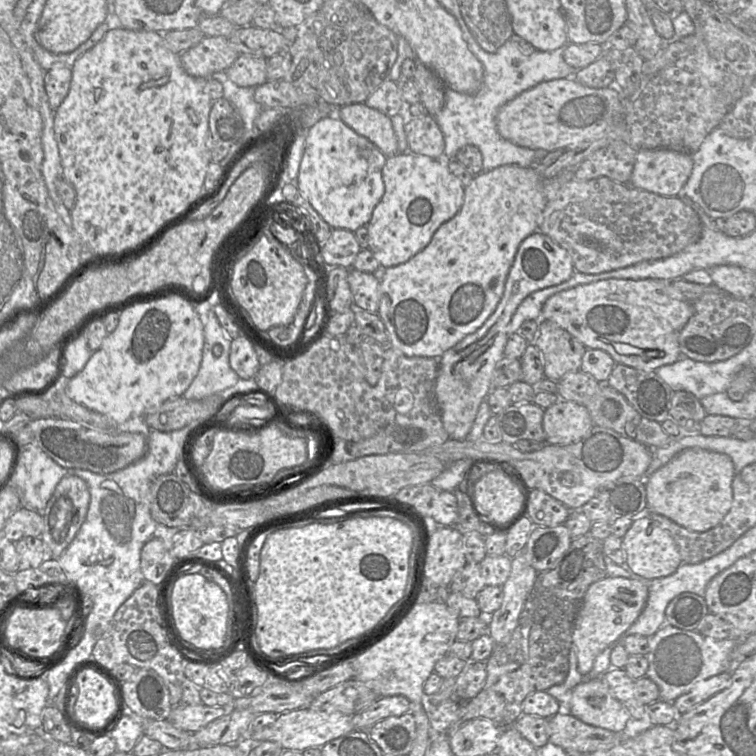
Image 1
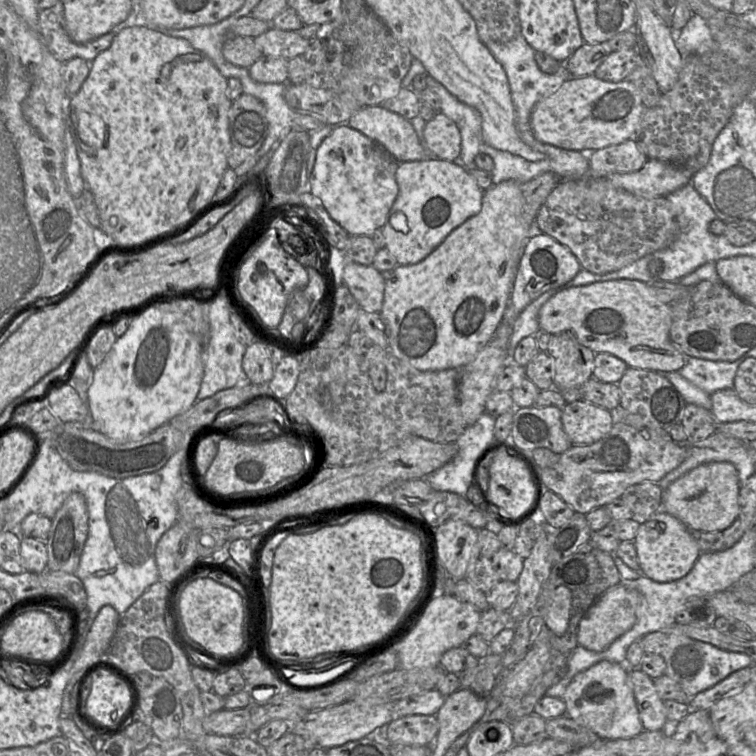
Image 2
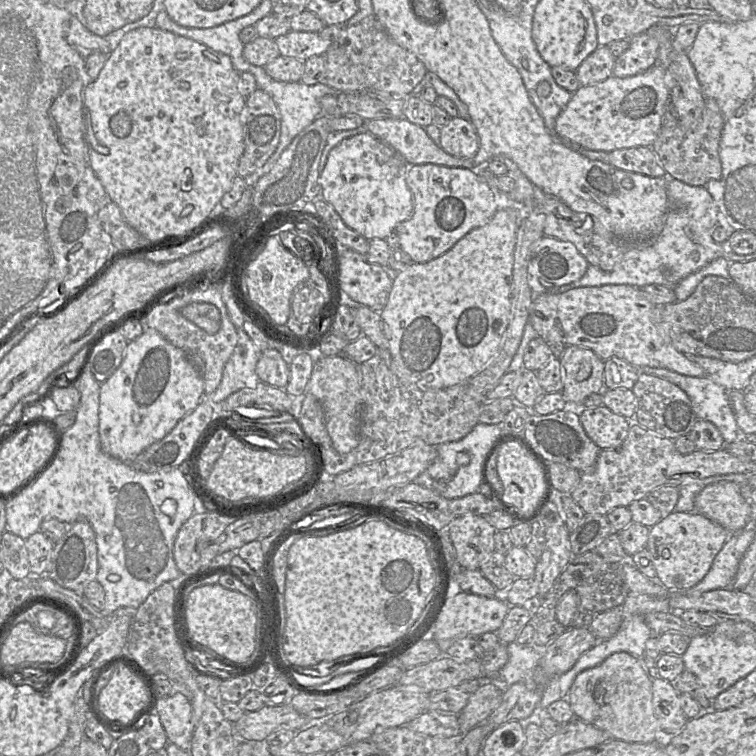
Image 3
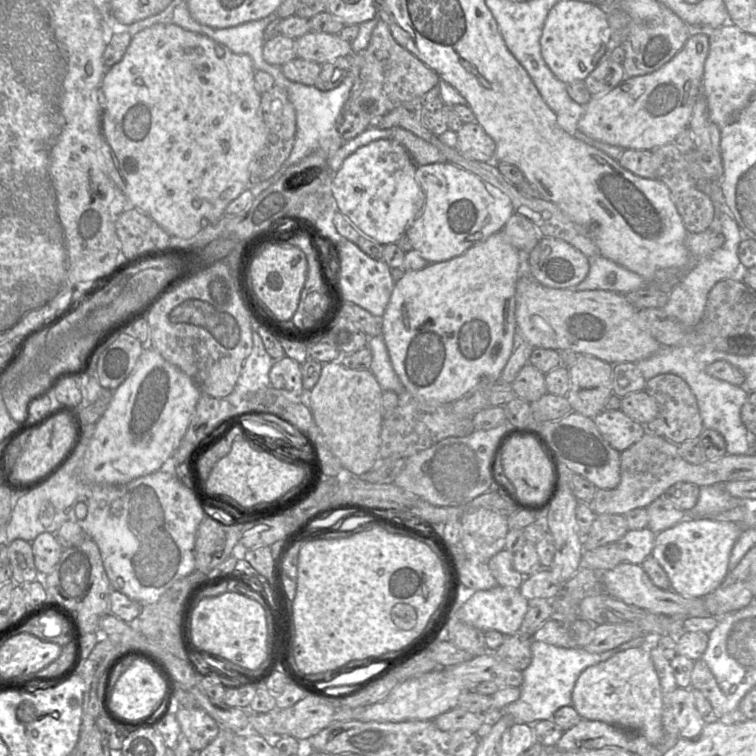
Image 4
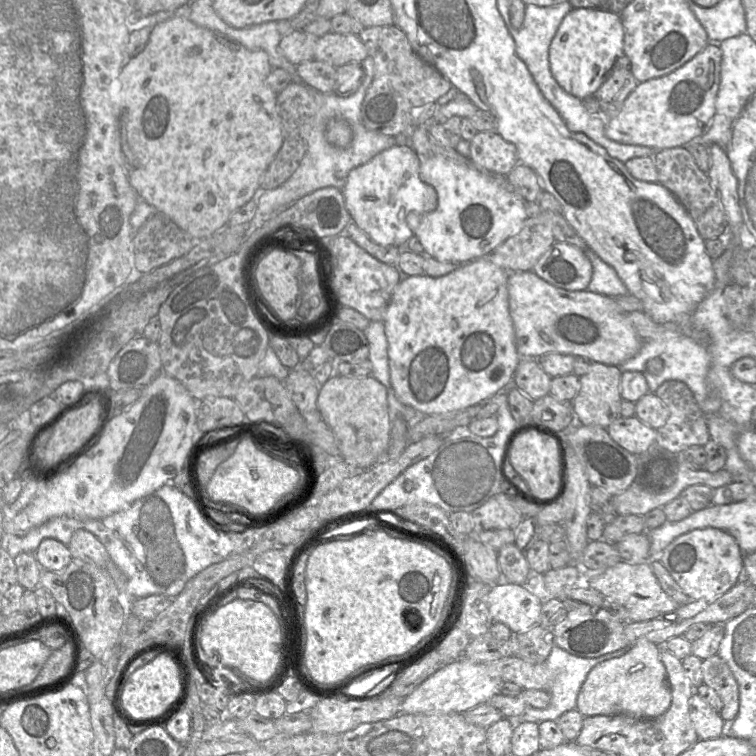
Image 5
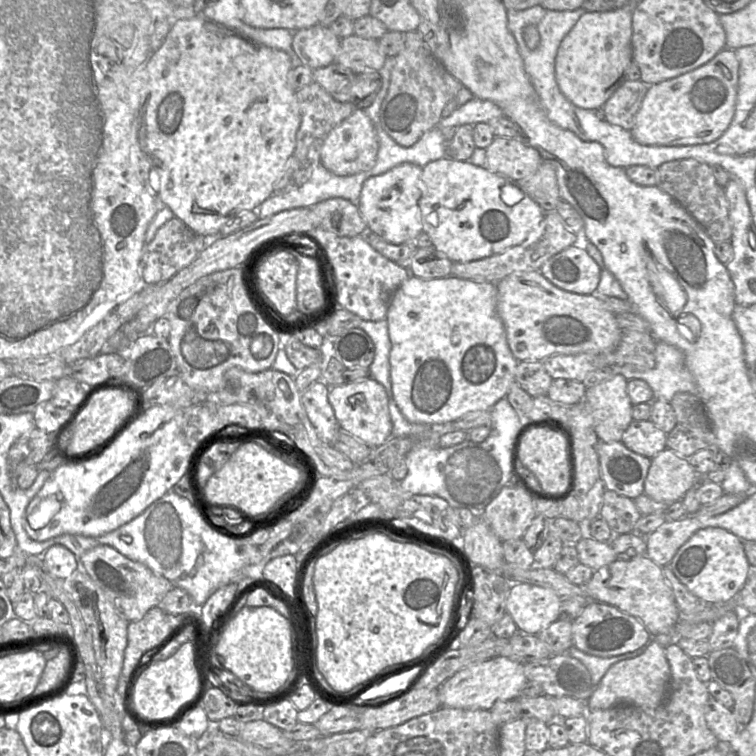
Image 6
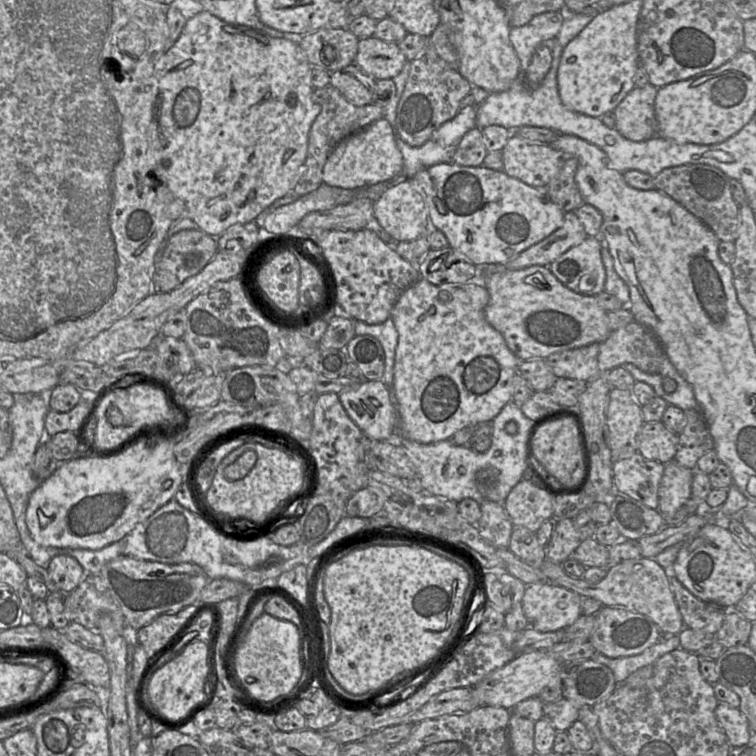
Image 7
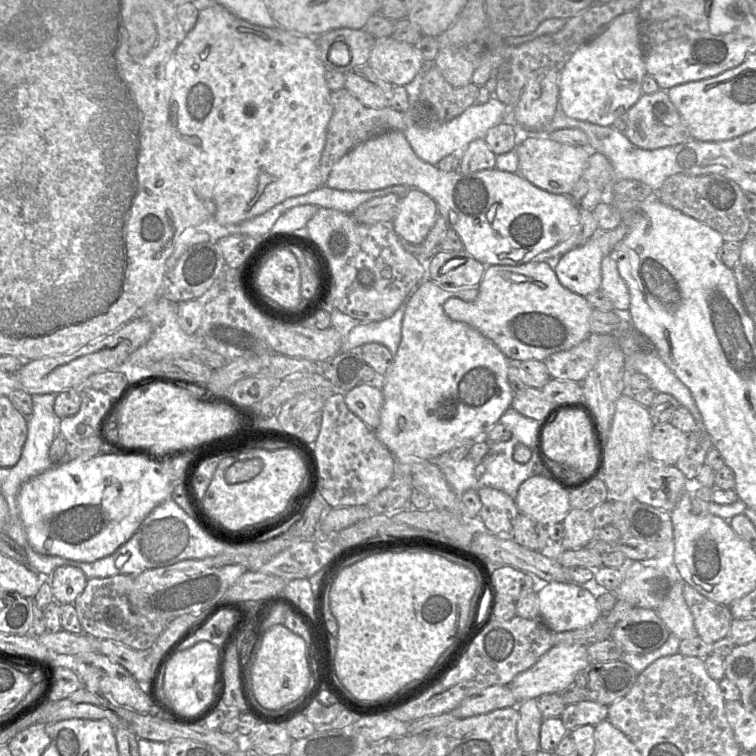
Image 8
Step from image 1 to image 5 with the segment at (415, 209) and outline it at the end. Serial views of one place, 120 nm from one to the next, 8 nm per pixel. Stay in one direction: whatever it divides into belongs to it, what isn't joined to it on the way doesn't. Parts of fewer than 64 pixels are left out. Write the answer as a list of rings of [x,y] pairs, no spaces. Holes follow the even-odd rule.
[[[439,155],[422,156],[420,177],[423,182],[432,186],[437,193],[437,205],[429,213],[424,214],[415,236],[424,247],[425,255],[442,262],[464,264],[481,258],[499,246],[507,238],[517,234],[528,217],[525,199],[514,190],[508,188],[502,179],[485,172],[472,164],[458,164]]]

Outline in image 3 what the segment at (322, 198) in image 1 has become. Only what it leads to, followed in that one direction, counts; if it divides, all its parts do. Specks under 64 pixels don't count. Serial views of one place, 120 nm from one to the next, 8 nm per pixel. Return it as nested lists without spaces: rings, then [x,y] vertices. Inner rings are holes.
[[[368,131],[367,132],[362,132],[360,134],[356,134],[354,136],[351,136],[349,138],[346,138],[346,139],[342,140],[337,146],[335,146],[329,152],[329,154],[327,156],[327,160],[326,160],[325,166],[324,166],[323,170],[321,171],[320,178],[319,178],[319,182],[320,182],[320,185],[322,187],[321,198],[323,198],[326,202],[330,203],[334,207],[334,209],[336,210],[336,212],[339,214],[339,216],[342,218],[342,220],[344,221],[344,223],[349,228],[353,229],[354,231],[356,231],[357,233],[359,233],[360,235],[362,235],[363,237],[365,237],[366,239],[368,239],[368,240],[373,239],[373,238],[385,239],[391,232],[394,231],[395,227],[400,222],[403,222],[403,221],[409,219],[412,216],[412,213],[413,213],[413,209],[414,209],[413,197],[412,197],[411,191],[409,190],[409,188],[408,188],[408,186],[406,184],[406,174],[407,174],[407,171],[409,169],[409,165],[415,165],[415,164],[409,164],[394,148],[392,148],[390,145],[388,145],[384,141],[380,140],[376,136],[372,135]]]

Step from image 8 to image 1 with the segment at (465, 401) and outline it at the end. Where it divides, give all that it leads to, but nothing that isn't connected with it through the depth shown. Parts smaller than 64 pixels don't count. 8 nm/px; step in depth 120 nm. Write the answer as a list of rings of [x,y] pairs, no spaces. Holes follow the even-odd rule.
[[[505,164],[489,171],[482,171],[472,181],[465,185],[464,202],[459,211],[443,223],[434,233],[430,243],[408,262],[387,268],[380,283],[380,305],[378,316],[382,320],[390,337],[391,345],[408,357],[440,358],[445,351],[455,346],[467,335],[479,329],[496,309],[504,292],[505,282],[513,264],[516,252],[521,242],[530,234],[538,231],[544,207],[559,188],[568,180],[574,178],[574,168],[567,168],[552,178],[543,178],[534,166],[522,167],[516,164]]]

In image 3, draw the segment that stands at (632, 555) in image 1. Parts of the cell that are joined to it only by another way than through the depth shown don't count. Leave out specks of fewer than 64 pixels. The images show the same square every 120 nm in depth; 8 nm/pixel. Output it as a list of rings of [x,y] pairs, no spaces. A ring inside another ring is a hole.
[[[675,510],[649,529],[645,549],[651,555],[657,580],[670,592],[684,592],[705,577],[715,556],[731,536],[732,532],[703,514]]]

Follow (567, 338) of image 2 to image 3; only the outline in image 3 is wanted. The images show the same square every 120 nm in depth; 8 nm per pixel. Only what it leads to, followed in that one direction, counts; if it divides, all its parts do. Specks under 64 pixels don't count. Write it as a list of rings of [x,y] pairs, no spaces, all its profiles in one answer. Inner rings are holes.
[[[565,345],[559,358],[562,369],[562,395],[568,404],[582,404],[591,394],[604,387],[604,361],[592,350]]]

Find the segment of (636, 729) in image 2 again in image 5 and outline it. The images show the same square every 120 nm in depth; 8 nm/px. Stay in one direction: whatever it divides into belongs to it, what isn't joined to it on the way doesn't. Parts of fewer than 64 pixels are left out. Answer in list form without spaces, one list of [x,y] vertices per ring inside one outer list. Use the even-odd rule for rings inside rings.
[[[638,639],[626,652],[595,666],[578,693],[576,709],[584,716],[624,714],[638,718],[654,718],[667,711],[671,689],[666,668],[660,657],[660,646]]]

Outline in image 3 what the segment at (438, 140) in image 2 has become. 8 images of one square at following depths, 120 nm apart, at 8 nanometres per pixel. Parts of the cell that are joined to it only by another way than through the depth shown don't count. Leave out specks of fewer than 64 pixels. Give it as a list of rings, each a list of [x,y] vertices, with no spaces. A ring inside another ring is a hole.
[[[451,117],[450,121],[441,127],[439,146],[452,156],[470,158],[479,149],[479,137],[470,120]]]

